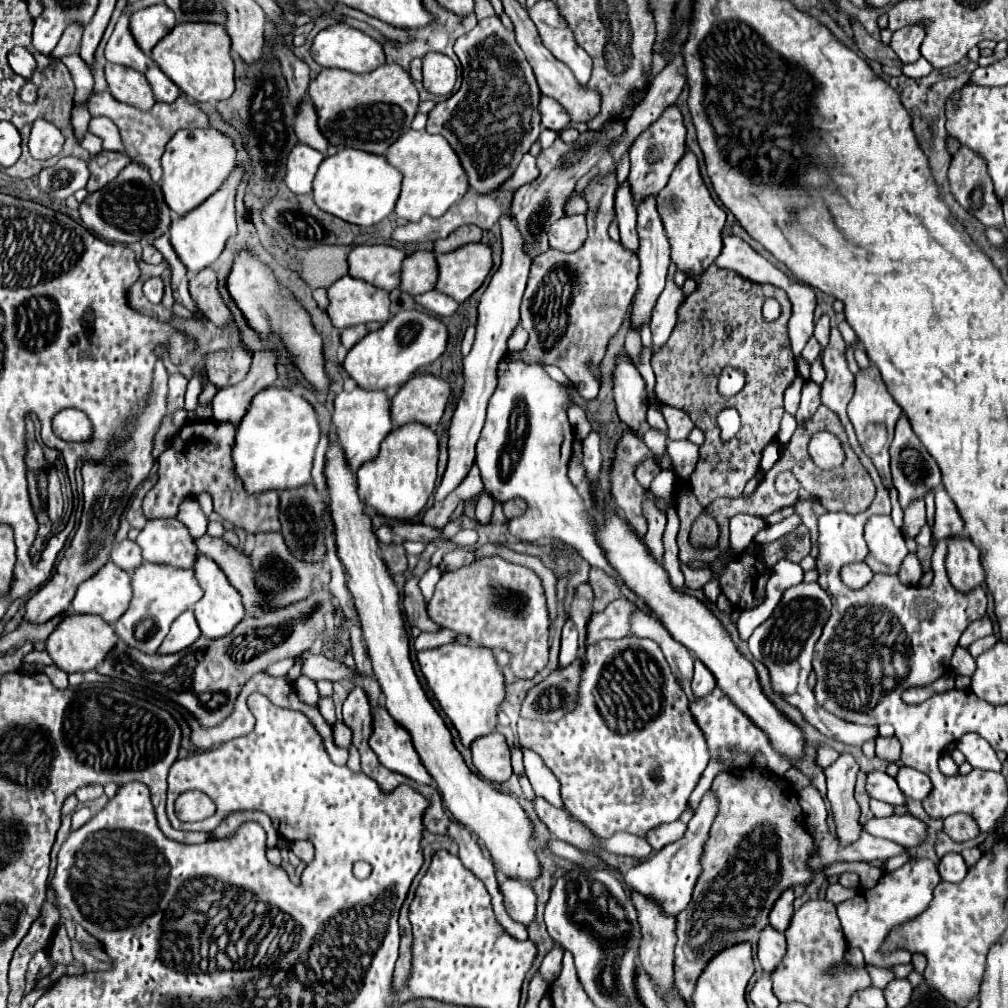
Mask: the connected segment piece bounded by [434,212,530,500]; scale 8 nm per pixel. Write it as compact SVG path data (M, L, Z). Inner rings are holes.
M510 212L502 216L500 226L502 226L502 246L504 246L502 264L492 274L492 280L490 280L486 292L482 294L482 300L478 306L478 324L476 324L474 346L472 346L470 354L464 356L464 360L462 360L464 390L462 390L462 396L454 408L454 414L452 414L452 422L450 422L450 430L448 430L448 434L450 434L450 438L448 438L448 468L446 468L444 478L434 494L434 500L446 498L466 478L468 470L474 464L476 440L478 440L480 430L484 426L486 406L488 406L488 400L496 388L496 380L498 380L498 376L496 376L498 364L504 360L504 356L508 352L508 340L520 322L520 300L522 300L522 294L526 288L526 278L530 272L530 258L526 256L526 252L522 248L524 246L522 236L518 234L514 220L510 218Z

